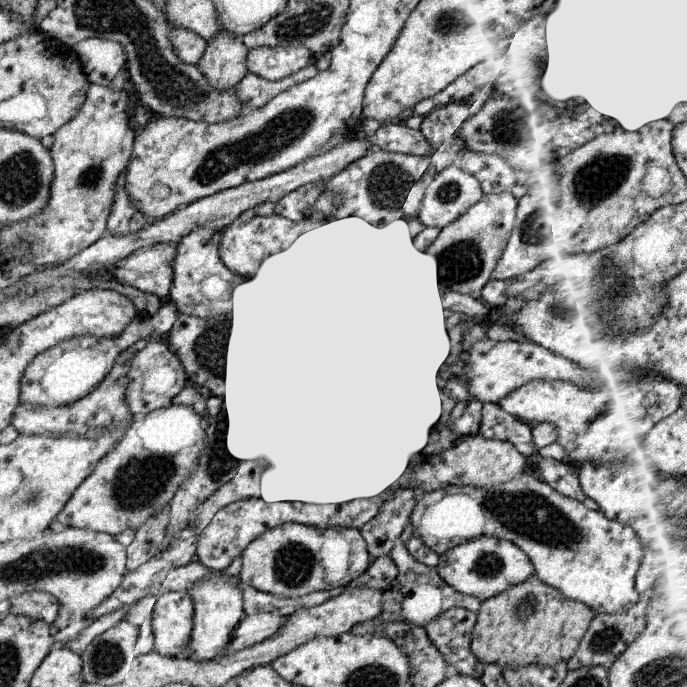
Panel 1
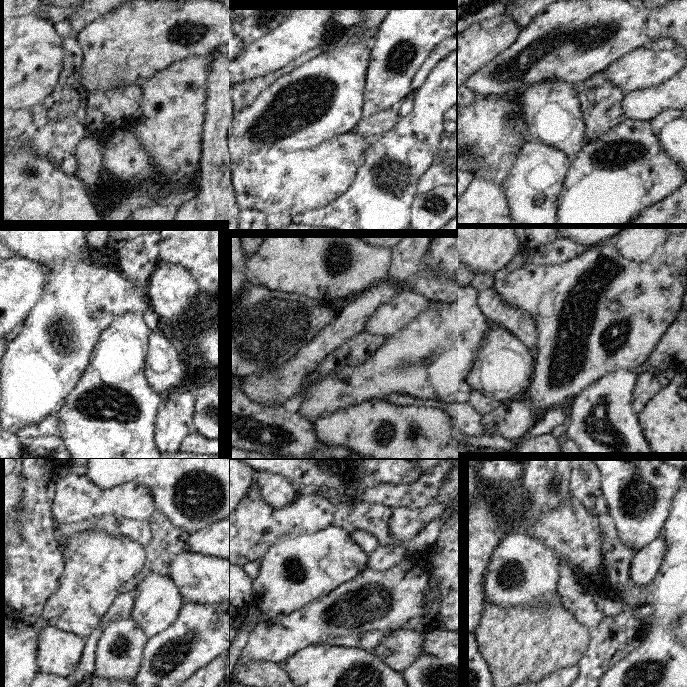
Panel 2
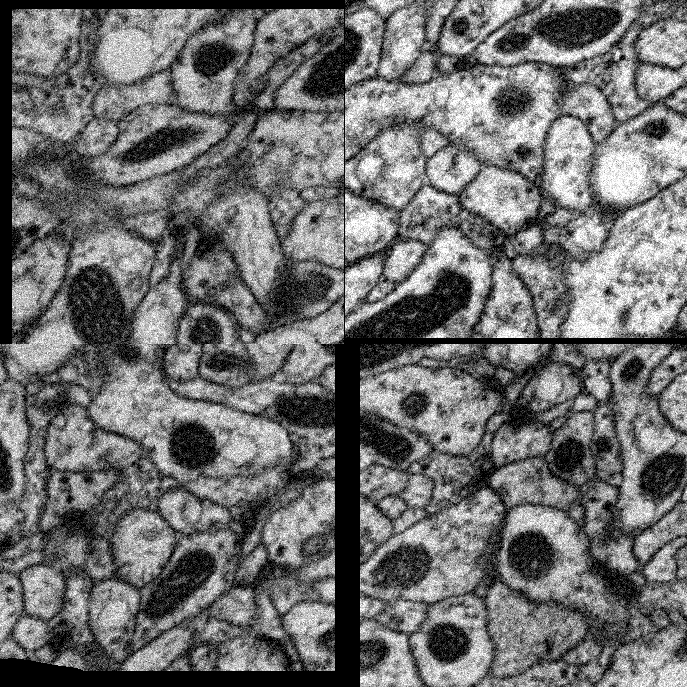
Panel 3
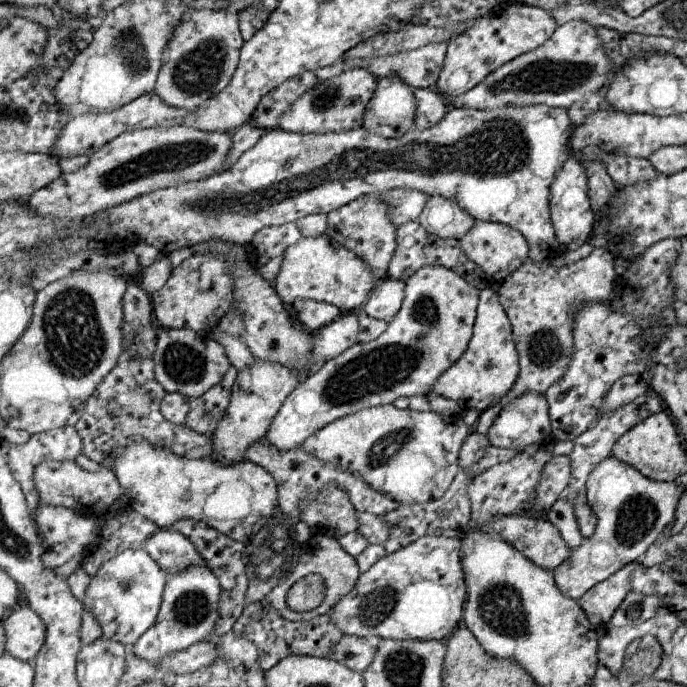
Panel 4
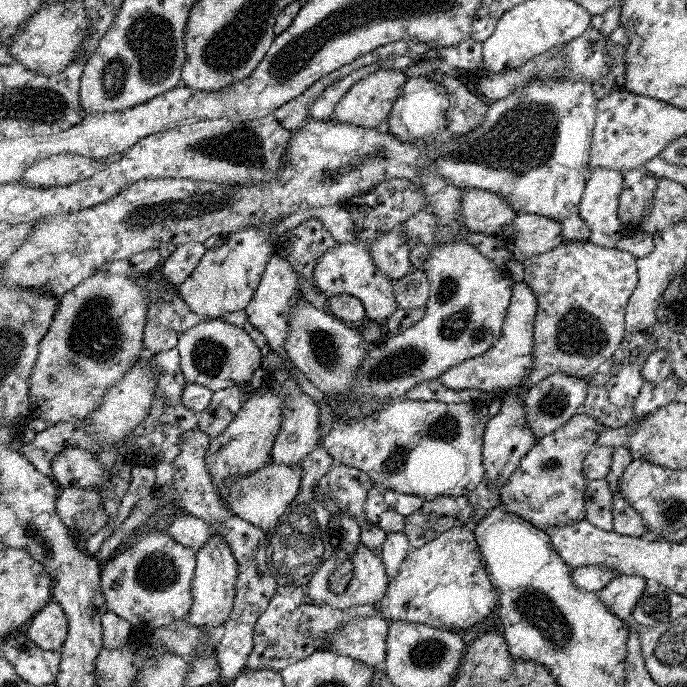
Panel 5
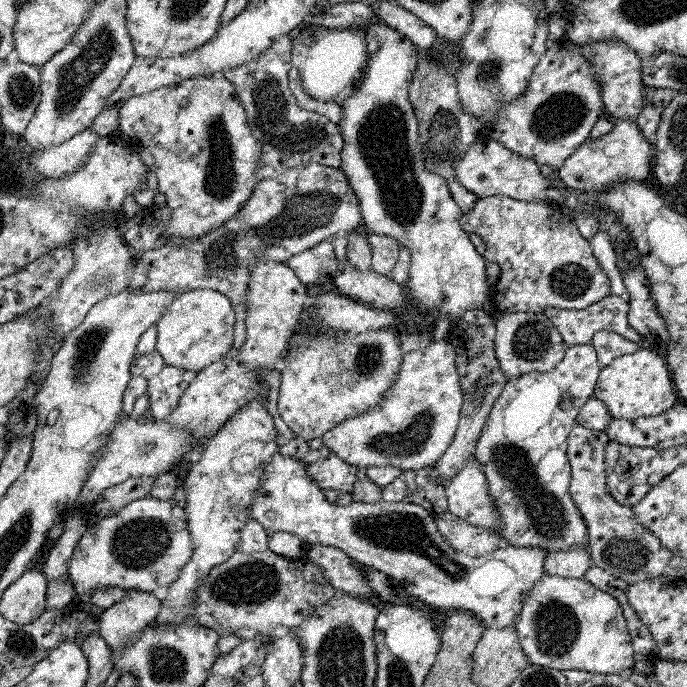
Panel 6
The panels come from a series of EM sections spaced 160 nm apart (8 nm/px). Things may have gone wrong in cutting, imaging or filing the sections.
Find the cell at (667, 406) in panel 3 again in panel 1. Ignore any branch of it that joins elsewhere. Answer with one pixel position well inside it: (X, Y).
(682, 444)

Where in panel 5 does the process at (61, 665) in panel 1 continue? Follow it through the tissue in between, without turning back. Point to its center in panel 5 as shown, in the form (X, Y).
(51, 629)

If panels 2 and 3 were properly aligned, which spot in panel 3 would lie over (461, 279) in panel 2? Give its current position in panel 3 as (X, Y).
(476, 250)

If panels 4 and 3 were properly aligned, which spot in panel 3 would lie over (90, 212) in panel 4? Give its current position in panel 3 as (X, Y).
(110, 188)

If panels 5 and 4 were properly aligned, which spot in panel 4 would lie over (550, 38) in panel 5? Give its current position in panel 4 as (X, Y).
(521, 45)

